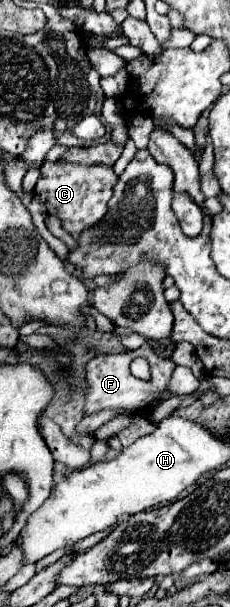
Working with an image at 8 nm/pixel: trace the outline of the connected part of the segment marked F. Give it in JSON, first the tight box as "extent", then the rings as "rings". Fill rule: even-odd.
{"extent":[86,346,176,414],"rings":[[[140,346],[134,352],[111,353],[110,356],[98,356],[94,360],[90,360],[86,364],[86,380],[90,386],[88,396],[86,396],[86,414],[94,414],[104,408],[130,408],[130,410],[134,410],[136,406],[144,404],[146,398],[156,396],[166,390],[174,368],[176,368],[176,364],[172,360],[164,360],[164,358],[156,356],[156,352],[150,346]],[[138,356],[148,358],[150,374],[152,374],[150,382],[138,380],[136,376],[130,374],[130,362]]]}

